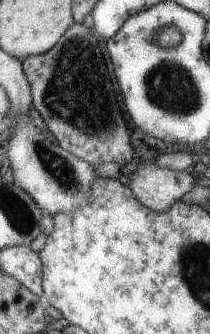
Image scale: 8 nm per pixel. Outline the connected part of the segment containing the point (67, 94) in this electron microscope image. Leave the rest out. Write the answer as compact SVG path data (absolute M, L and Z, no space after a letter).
M74 22L53 48L40 55L25 57L22 60L22 67L30 82L34 107L42 116L48 126L48 132L53 134L59 146L77 158L90 162L93 166L105 164L105 162L116 162L119 166L123 166L133 158L131 136L123 120L117 92L113 88L107 64L103 60L97 35L93 29L88 28L83 22Z

